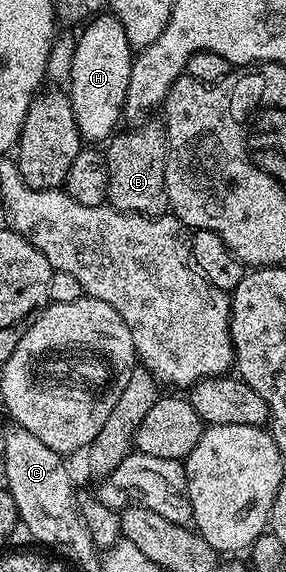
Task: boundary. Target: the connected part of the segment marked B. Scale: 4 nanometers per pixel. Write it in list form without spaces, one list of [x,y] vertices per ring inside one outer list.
[[[153,123],[123,131],[108,140],[109,151],[104,152],[109,169],[108,202],[119,211],[134,211],[136,215],[156,217],[169,207],[169,195],[165,191],[165,132]]]

